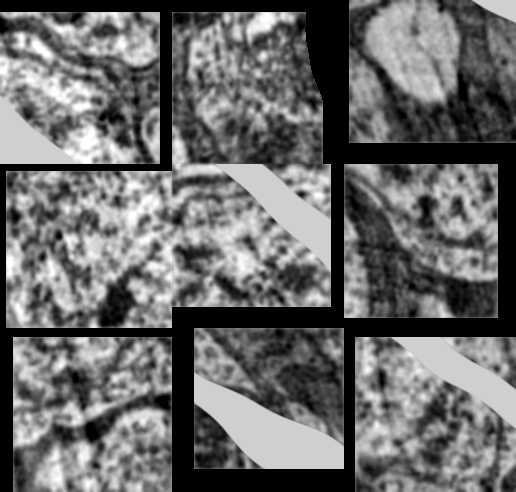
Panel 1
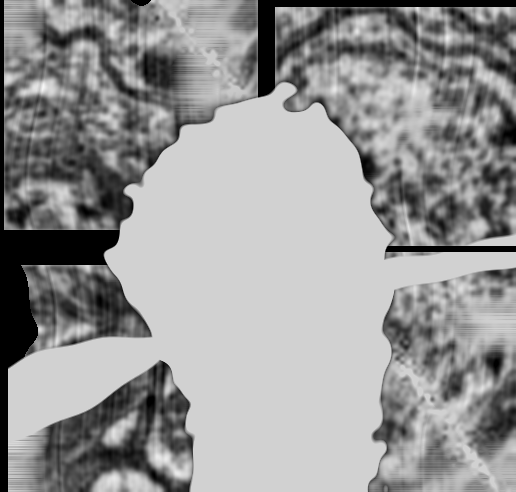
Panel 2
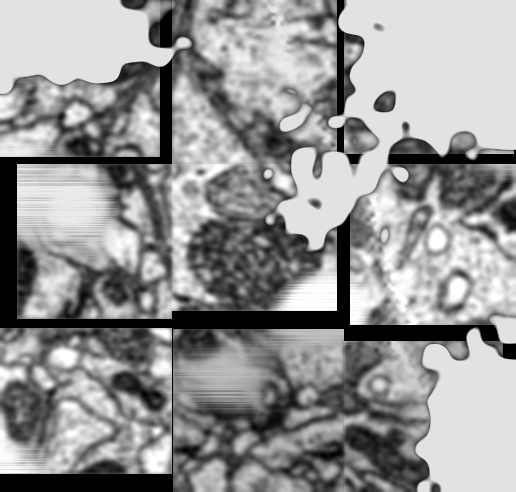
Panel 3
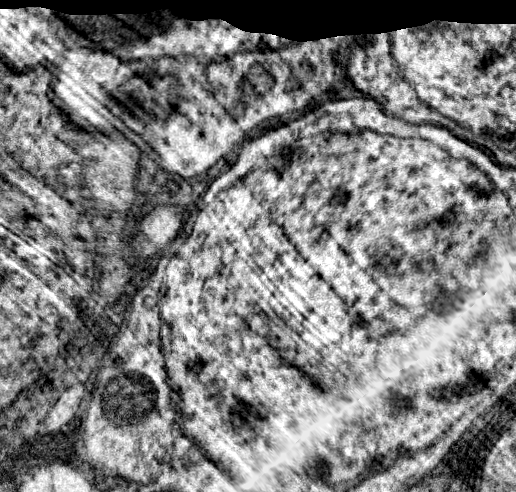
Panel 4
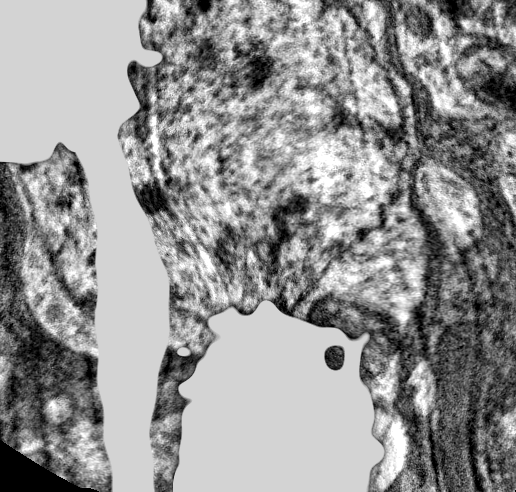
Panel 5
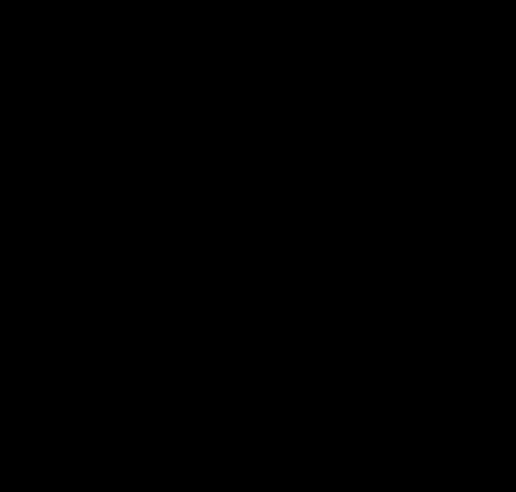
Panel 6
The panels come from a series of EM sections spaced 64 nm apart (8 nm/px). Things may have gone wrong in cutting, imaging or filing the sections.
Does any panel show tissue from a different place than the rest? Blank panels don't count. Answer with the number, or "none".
3

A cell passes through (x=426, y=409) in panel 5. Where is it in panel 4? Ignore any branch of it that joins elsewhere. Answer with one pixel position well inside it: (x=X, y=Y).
(x=68, y=407)

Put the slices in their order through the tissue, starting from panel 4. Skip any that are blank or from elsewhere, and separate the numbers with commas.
4, 2, 1, 5

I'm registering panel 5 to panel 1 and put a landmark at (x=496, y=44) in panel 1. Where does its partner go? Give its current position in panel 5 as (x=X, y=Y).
(x=426, y=491)

